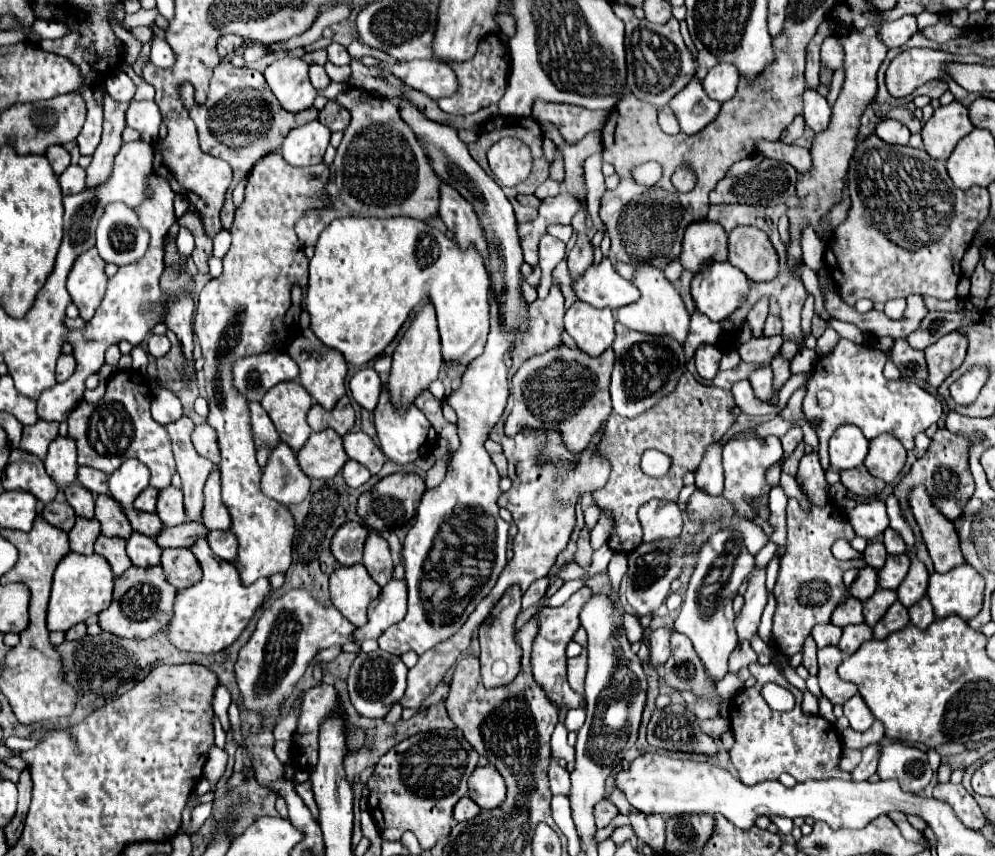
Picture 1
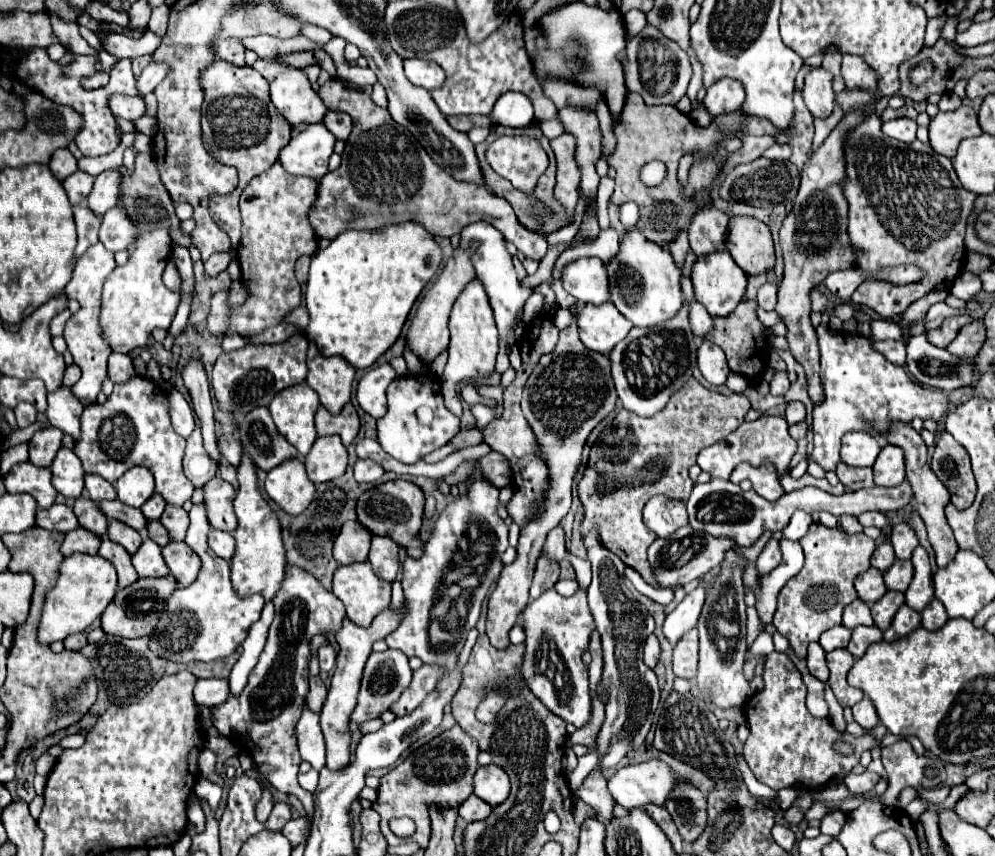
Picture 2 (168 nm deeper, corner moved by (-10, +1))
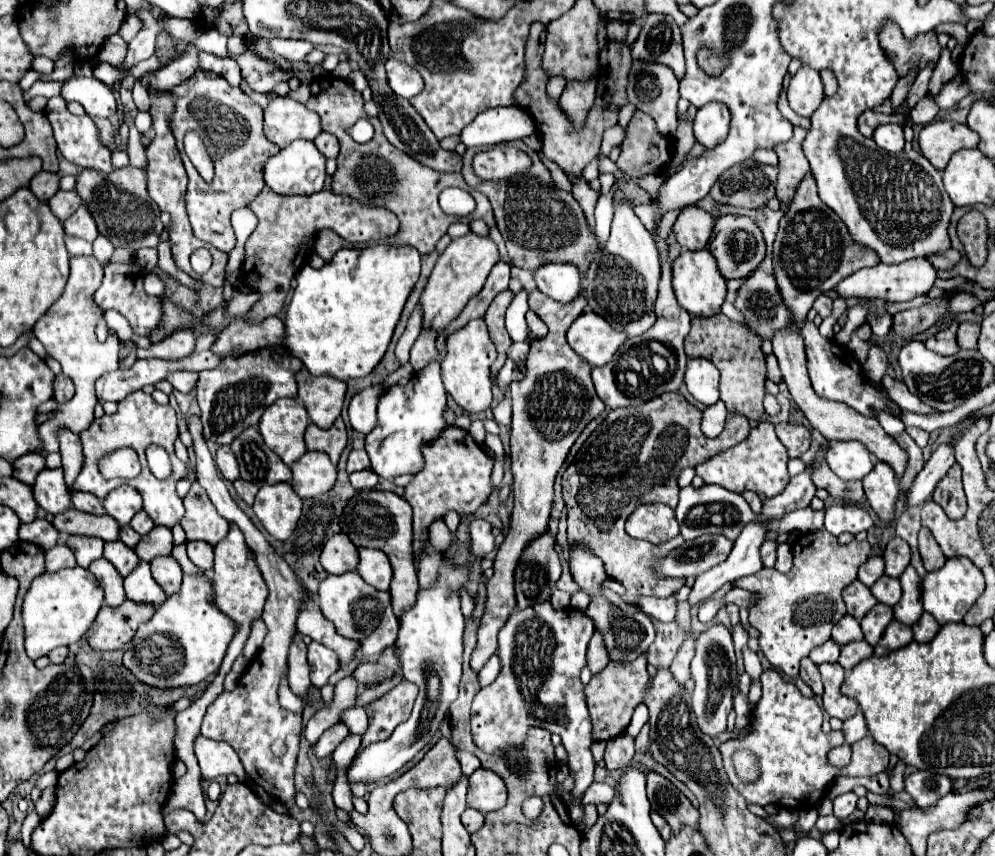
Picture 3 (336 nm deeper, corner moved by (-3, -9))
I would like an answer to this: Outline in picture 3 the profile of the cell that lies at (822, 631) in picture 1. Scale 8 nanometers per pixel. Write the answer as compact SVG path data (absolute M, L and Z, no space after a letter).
M828 640L810 652L810 660L818 666L824 662L838 662L838 656L840 656L840 646L834 640Z

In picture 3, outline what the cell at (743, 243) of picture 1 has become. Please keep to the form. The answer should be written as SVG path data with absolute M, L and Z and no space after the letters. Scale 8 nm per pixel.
M720 216L714 224L714 238L708 244L708 250L712 252L712 256L718 262L720 272L730 280L730 278L746 278L752 270L756 270L764 256L766 256L766 244L762 238L760 228L746 216Z

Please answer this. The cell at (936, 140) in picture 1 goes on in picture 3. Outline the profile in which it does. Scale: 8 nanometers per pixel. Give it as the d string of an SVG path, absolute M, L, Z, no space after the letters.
M936 120L922 128L920 150L936 170L944 170L950 156L962 148L976 148L978 136L966 124L954 120Z

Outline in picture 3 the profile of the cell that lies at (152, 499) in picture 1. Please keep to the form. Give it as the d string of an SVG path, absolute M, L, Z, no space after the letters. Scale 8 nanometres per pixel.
M142 510L140 514L136 514L136 516L132 518L130 526L132 526L136 532L140 532L140 534L148 534L148 532L154 528L154 522L152 522L152 518Z

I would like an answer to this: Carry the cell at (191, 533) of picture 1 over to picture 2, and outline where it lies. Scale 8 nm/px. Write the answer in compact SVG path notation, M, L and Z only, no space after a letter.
M159 520L147 522L147 526L145 526L145 536L151 538L153 542L157 542L159 546L165 546L165 544L169 542L169 534L167 534L167 530L163 530L163 526L161 526Z

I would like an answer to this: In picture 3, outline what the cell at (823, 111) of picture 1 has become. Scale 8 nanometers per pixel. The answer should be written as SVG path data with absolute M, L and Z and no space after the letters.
M802 66L790 78L788 86L790 108L800 116L810 118L822 104L822 100L824 100L824 84L820 80L820 74L808 66Z

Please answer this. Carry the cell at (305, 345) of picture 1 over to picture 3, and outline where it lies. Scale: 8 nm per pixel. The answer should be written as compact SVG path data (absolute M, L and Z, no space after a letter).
M306 368L296 374L298 398L310 410L310 418L320 428L330 428L340 416L344 404L346 382L332 376L312 376Z

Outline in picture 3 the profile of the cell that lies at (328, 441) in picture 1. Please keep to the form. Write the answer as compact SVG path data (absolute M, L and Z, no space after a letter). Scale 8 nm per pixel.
M306 452L292 464L292 488L300 498L312 498L328 492L336 482L336 466L326 452Z

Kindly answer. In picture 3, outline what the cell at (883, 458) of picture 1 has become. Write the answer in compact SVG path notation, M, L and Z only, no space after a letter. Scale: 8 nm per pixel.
M876 462L872 472L866 474L862 482L864 482L864 492L872 510L882 520L890 520L894 514L898 492L900 492L892 466L886 462Z

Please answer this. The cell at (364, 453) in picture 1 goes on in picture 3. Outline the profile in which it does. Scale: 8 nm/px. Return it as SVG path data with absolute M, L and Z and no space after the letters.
M352 450L348 456L348 472L358 472L358 470L366 470L370 468L370 458L366 454L366 450Z

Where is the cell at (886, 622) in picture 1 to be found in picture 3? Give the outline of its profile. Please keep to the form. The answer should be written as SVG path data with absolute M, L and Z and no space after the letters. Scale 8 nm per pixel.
M892 620L888 624L888 628L884 630L884 636L876 644L874 654L876 656L884 656L884 654L888 654L892 650L898 650L898 648L910 644L910 642L912 642L912 630L910 630L910 626L900 624L898 620Z

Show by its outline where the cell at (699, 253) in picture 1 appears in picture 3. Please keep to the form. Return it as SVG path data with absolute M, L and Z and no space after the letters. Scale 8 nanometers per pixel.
M698 206L684 208L678 220L674 222L676 240L686 250L704 250L712 236L712 228L714 228L714 218Z

